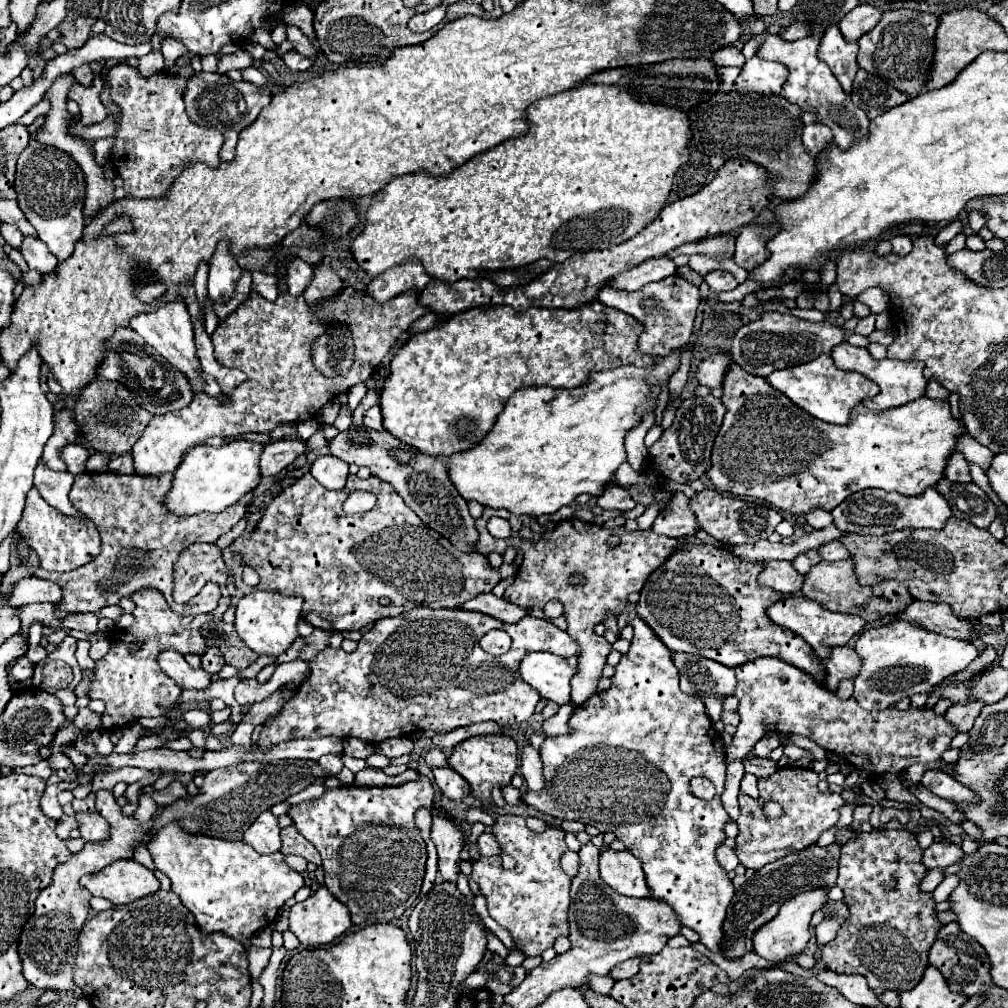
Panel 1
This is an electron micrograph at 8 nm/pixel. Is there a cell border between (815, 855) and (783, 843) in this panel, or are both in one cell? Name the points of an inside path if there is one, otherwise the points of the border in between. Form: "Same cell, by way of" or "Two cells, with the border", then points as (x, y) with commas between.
Two cells, with the border (756, 871), (763, 868), (766, 864), (784, 858), (784, 856), (792, 852), (799, 852), (804, 848), (808, 849), (812, 844), (816, 843)

